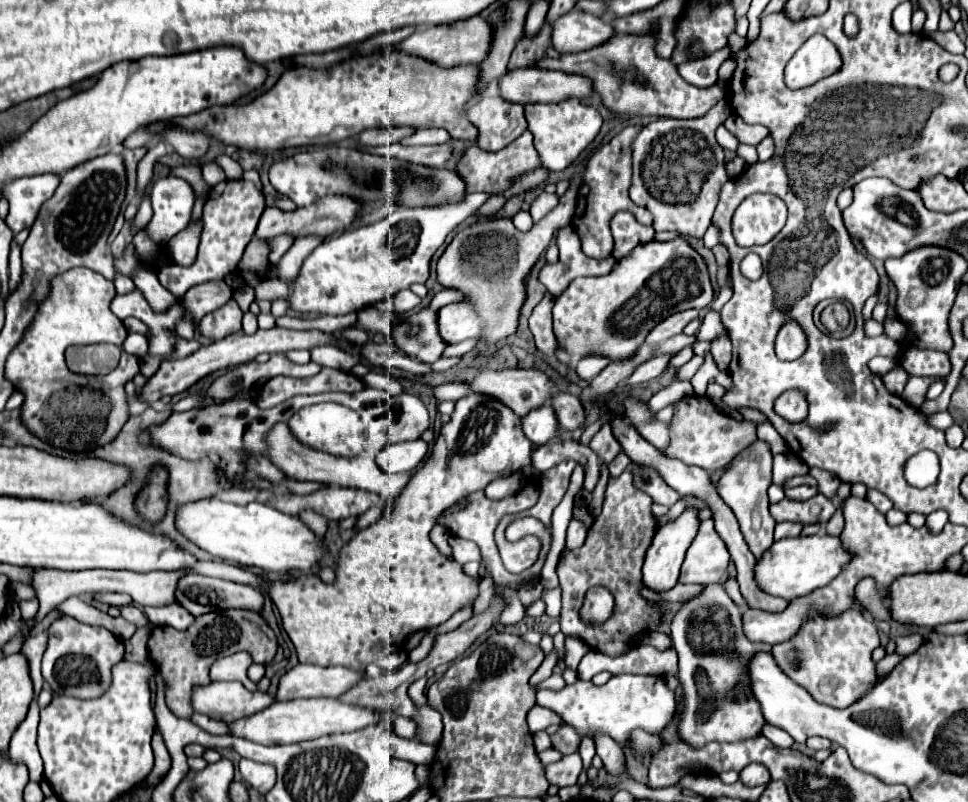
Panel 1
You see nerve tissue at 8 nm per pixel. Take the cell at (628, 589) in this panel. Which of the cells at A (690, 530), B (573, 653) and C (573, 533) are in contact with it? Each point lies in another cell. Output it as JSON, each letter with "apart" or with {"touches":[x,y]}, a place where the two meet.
{"A":{"touches":[645,556]},"B":{"touches":[580,639]},"C":{"touches":[581,545]}}

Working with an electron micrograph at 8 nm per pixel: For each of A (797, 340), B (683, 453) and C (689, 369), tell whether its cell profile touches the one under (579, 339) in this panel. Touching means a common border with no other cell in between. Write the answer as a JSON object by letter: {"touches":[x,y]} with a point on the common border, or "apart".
{"A":"apart","B":"apart","C":"apart"}

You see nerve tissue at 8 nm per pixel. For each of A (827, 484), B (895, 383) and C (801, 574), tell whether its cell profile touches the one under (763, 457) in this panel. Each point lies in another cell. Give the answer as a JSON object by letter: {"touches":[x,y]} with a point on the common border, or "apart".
{"A":"apart","B":"apart","C":{"touches":[766,551]}}

